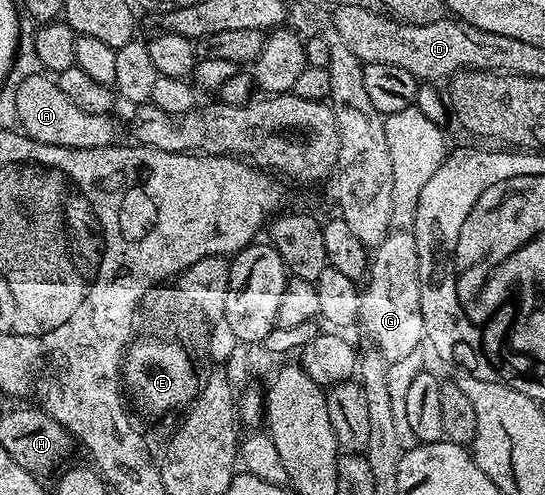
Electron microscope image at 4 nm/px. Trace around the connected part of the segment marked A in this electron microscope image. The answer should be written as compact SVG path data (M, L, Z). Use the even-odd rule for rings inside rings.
M46 72L28 76L28 80L16 86L16 112L21 133L40 144L75 150L108 146L115 141L114 126L109 122L111 119L104 114L76 108L76 104L72 104L72 100L60 92L57 81Z

